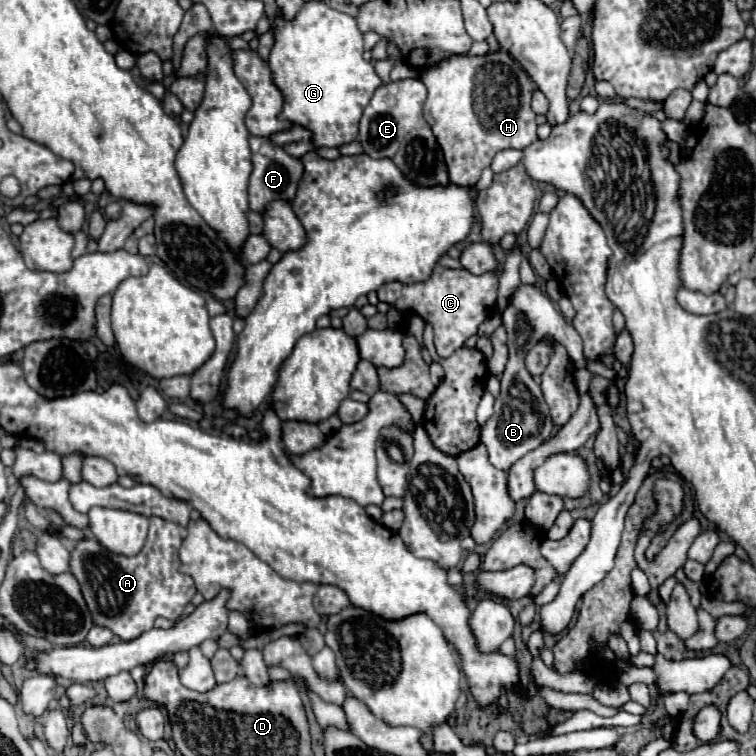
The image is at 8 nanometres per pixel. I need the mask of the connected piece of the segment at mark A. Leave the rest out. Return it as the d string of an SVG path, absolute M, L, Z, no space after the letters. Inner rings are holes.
M154 516L152 524L150 524L150 534L146 538L146 544L140 550L140 554L136 554L136 556L114 554L114 552L106 550L96 538L80 540L70 552L70 572L74 574L74 578L78 580L78 584L82 588L82 596L88 604L88 610L92 614L94 624L110 628L122 640L132 640L132 638L140 636L142 632L150 630L158 616L164 616L168 620L178 620L184 612L184 606L196 594L194 580L188 574L180 572L178 548L182 546L184 536L186 536L186 528L182 528L180 524L166 522L166 520Z

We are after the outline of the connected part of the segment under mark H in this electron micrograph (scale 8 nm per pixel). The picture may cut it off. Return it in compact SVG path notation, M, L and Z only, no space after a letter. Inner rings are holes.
M488 52L484 56L450 56L440 60L422 72L422 82L428 88L424 104L424 120L430 124L446 160L450 182L458 186L474 186L480 180L480 172L492 164L492 158L506 148L526 148L536 138L536 114L530 108L532 92L536 84L524 72L524 68L506 52Z

